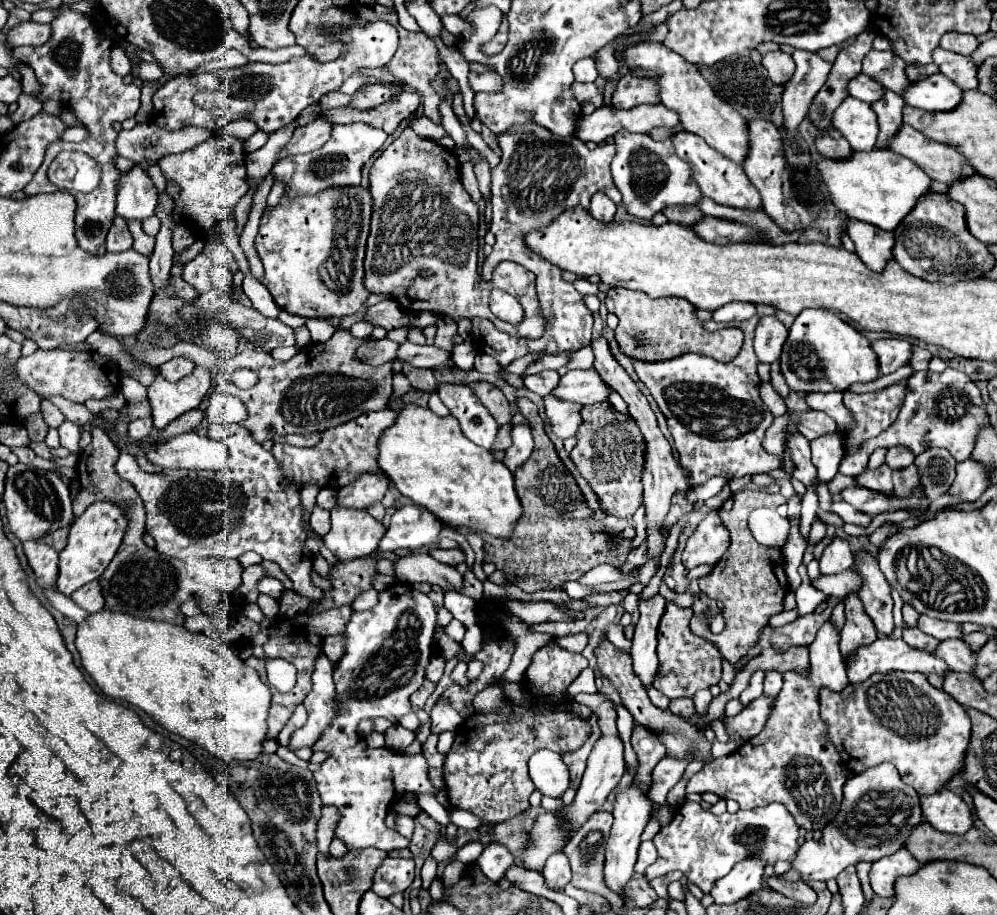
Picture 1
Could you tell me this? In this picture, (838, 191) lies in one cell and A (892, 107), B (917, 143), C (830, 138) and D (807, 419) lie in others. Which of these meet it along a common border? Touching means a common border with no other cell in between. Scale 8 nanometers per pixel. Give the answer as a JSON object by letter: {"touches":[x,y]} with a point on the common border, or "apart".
{"A":{"touches":[881,149]},"B":{"touches":[913,162]},"C":{"touches":[837,160]},"D":"apart"}

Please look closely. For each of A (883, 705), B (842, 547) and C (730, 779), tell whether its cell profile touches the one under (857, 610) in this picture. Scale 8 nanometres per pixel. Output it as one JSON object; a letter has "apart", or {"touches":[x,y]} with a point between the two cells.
{"A":"apart","B":"apart","C":{"touches":[838,648]}}

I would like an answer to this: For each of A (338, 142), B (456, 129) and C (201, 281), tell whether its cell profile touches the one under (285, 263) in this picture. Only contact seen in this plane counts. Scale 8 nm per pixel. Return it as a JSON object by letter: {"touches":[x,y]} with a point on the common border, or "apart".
{"A":{"touches":[321,191]},"B":"apart","C":"apart"}

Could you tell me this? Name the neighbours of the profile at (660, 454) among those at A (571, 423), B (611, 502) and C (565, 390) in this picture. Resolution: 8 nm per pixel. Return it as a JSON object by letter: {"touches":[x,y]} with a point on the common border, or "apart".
{"A":"apart","B":{"touches":[642,453]},"C":{"touches":[601,377]}}

